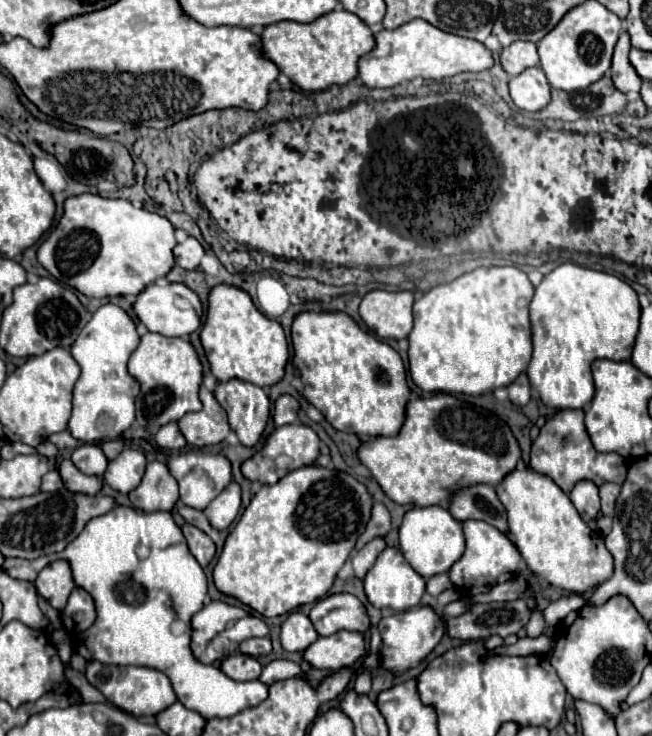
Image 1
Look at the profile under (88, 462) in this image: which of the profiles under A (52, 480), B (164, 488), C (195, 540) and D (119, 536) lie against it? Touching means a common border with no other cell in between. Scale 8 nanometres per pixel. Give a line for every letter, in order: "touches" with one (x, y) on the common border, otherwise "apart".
A: apart
B: apart
C: apart
D: apart

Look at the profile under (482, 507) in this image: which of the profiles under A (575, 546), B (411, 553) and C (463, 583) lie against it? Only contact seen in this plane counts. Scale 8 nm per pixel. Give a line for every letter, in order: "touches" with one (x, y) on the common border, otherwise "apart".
A: touches (503, 507)
B: touches (451, 514)
C: touches (488, 524)

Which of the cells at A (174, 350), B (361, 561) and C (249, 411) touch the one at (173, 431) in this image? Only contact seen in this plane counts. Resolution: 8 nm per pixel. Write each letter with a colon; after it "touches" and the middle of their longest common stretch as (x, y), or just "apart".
A: touches (165, 424)
B: apart
C: apart

